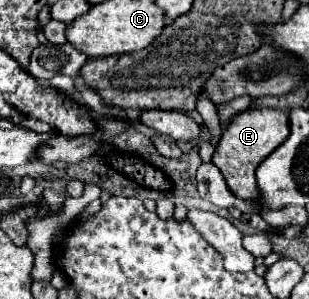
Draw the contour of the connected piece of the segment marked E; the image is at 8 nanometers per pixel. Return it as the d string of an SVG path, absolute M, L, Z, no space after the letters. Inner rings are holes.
M249 108L231 118L229 126L225 128L217 150L213 154L213 164L221 170L229 190L241 198L257 202L257 180L255 170L285 138L289 136L289 116L285 110L273 108Z

